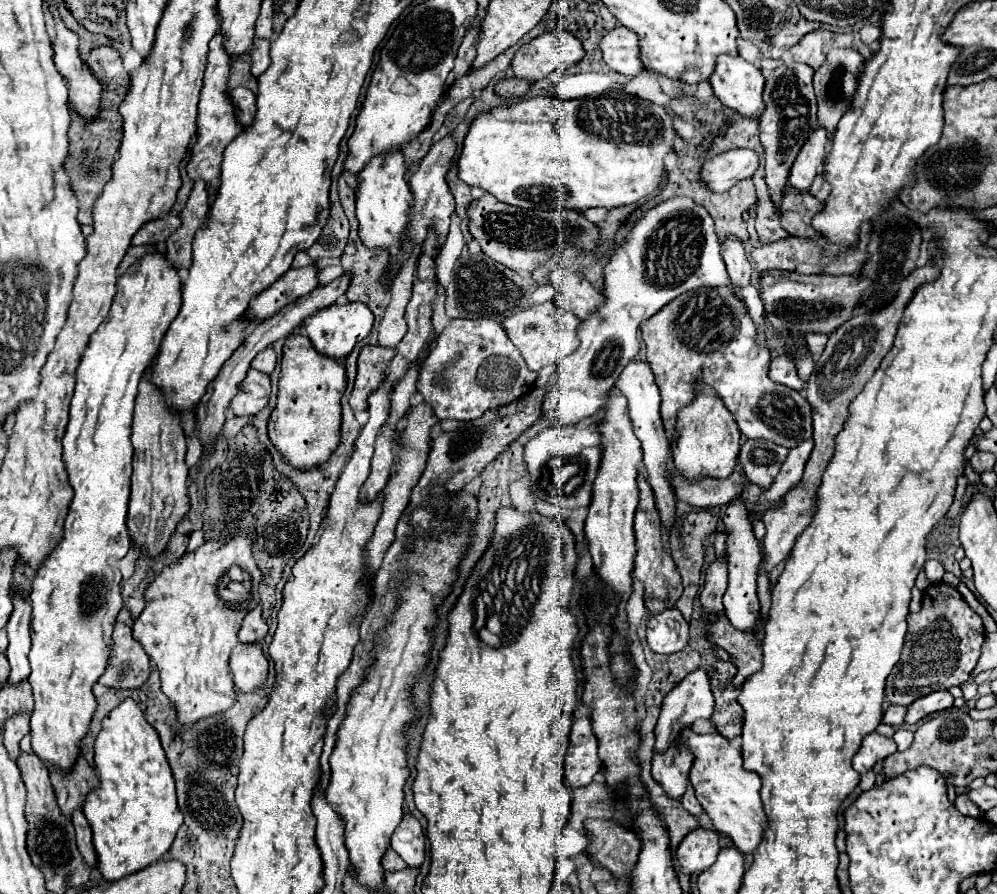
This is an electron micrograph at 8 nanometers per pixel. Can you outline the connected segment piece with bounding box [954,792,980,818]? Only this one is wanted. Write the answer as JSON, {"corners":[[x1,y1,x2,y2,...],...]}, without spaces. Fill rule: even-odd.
{"corners":[[962,792,962,794,958,794,956,796,956,808,962,812,962,814,968,814,968,816,980,816,980,812,978,812,978,806,968,798,968,794,966,792]]}

